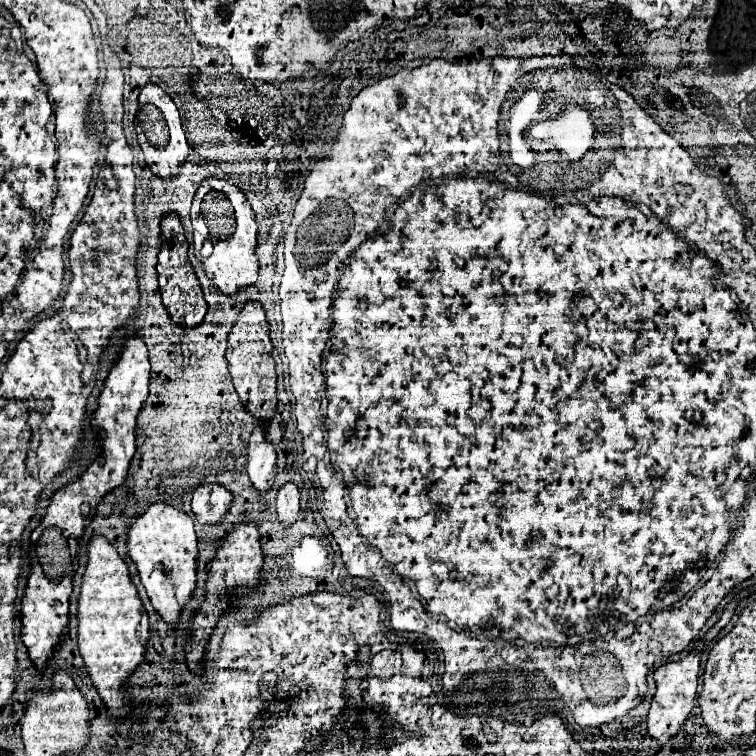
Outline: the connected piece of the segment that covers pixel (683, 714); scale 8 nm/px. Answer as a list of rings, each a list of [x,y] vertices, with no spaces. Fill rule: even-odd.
[[[690,652],[686,658],[678,660],[678,662],[666,662],[664,666],[660,666],[654,672],[654,680],[656,680],[656,694],[652,698],[652,706],[648,712],[648,734],[658,740],[662,746],[678,734],[678,730],[682,728],[684,720],[688,718],[692,706],[694,706],[694,698],[697,695],[696,680],[698,680],[698,664],[700,664],[700,656],[696,652]]]

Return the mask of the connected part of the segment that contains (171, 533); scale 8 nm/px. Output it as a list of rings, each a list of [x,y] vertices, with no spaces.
[[[150,504],[148,510],[130,526],[128,548],[154,610],[164,622],[176,626],[180,612],[186,608],[196,590],[198,542],[194,534],[194,520],[170,504]]]

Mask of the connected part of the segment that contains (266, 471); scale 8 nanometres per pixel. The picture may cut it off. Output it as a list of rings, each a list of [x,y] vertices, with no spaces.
[[[256,426],[248,440],[248,478],[258,492],[268,492],[276,480],[276,450],[266,438],[264,428]]]

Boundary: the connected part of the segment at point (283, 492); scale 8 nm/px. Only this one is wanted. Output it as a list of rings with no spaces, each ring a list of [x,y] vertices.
[[[290,482],[284,484],[278,490],[278,496],[276,496],[276,512],[278,512],[278,522],[284,528],[290,528],[296,522],[296,518],[298,518],[298,512],[300,512],[298,498],[300,498],[300,490],[294,484],[290,484]]]

